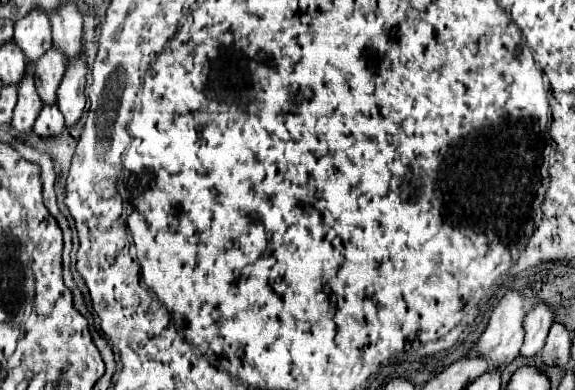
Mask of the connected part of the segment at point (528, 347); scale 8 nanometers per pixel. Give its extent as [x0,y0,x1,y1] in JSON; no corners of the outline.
[521,302,555,356]

